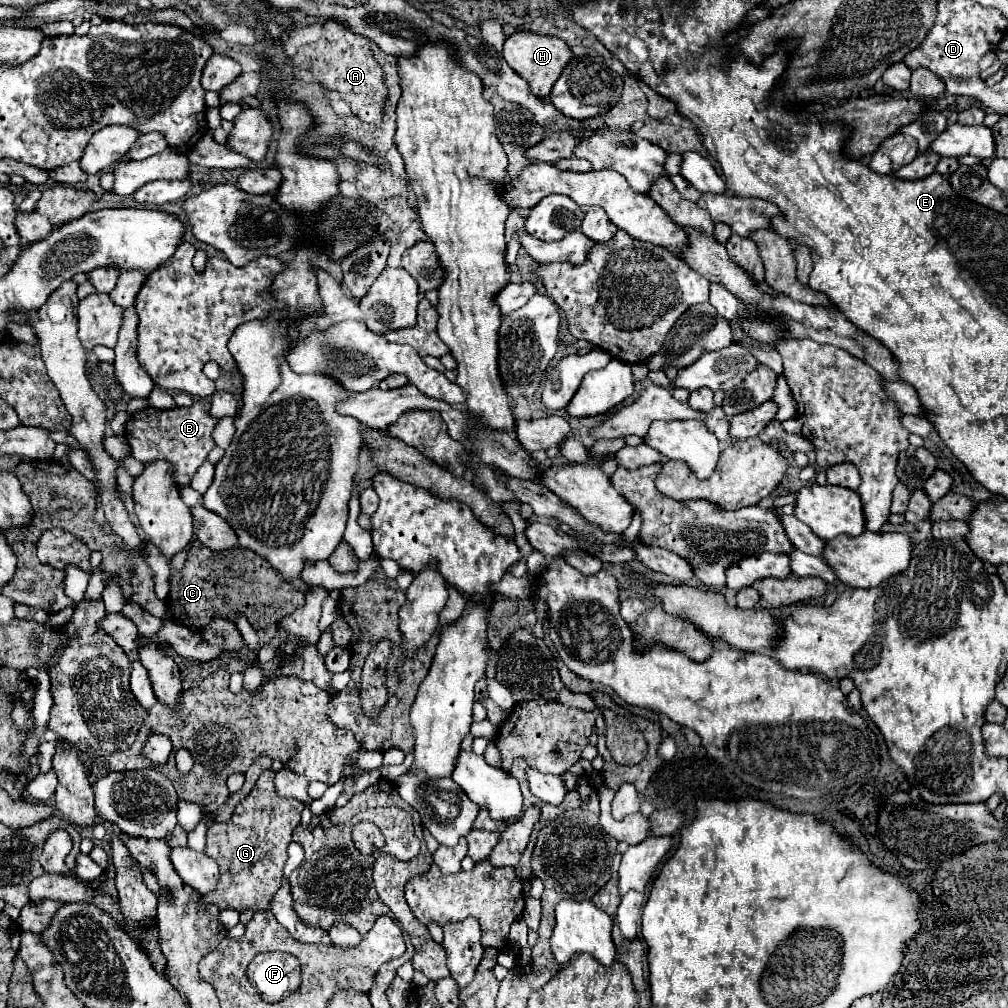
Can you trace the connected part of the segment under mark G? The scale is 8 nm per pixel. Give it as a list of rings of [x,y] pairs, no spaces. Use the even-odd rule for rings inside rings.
[[[266,770],[256,786],[252,788],[252,792],[236,806],[232,818],[228,822],[222,824],[212,824],[208,828],[208,842],[206,842],[206,854],[210,858],[214,858],[220,866],[220,880],[214,892],[210,892],[208,896],[204,896],[206,904],[216,904],[220,910],[226,908],[234,908],[238,912],[252,908],[252,910],[268,910],[270,908],[270,900],[274,896],[274,892],[280,888],[280,880],[282,880],[282,868],[286,864],[286,848],[292,842],[292,832],[294,828],[300,824],[300,814],[306,806],[300,800],[294,798],[282,798],[276,794],[274,788],[274,772]]]

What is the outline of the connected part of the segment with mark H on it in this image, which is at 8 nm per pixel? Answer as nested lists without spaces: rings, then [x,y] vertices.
[[[514,32],[512,36],[506,38],[502,56],[508,62],[508,66],[516,70],[516,74],[522,76],[530,84],[530,90],[536,96],[548,96],[554,82],[560,78],[560,72],[570,62],[572,50],[564,40],[554,38],[554,36],[542,36],[534,32]]]

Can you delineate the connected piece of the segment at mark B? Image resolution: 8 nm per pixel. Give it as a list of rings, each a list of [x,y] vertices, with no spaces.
[[[202,398],[196,400],[190,408],[146,408],[132,414],[126,424],[126,440],[132,450],[132,456],[144,464],[166,460],[172,466],[172,478],[178,484],[188,484],[198,466],[206,460],[208,452],[216,446],[212,440],[212,428],[216,420],[208,414],[208,408],[210,402]]]

